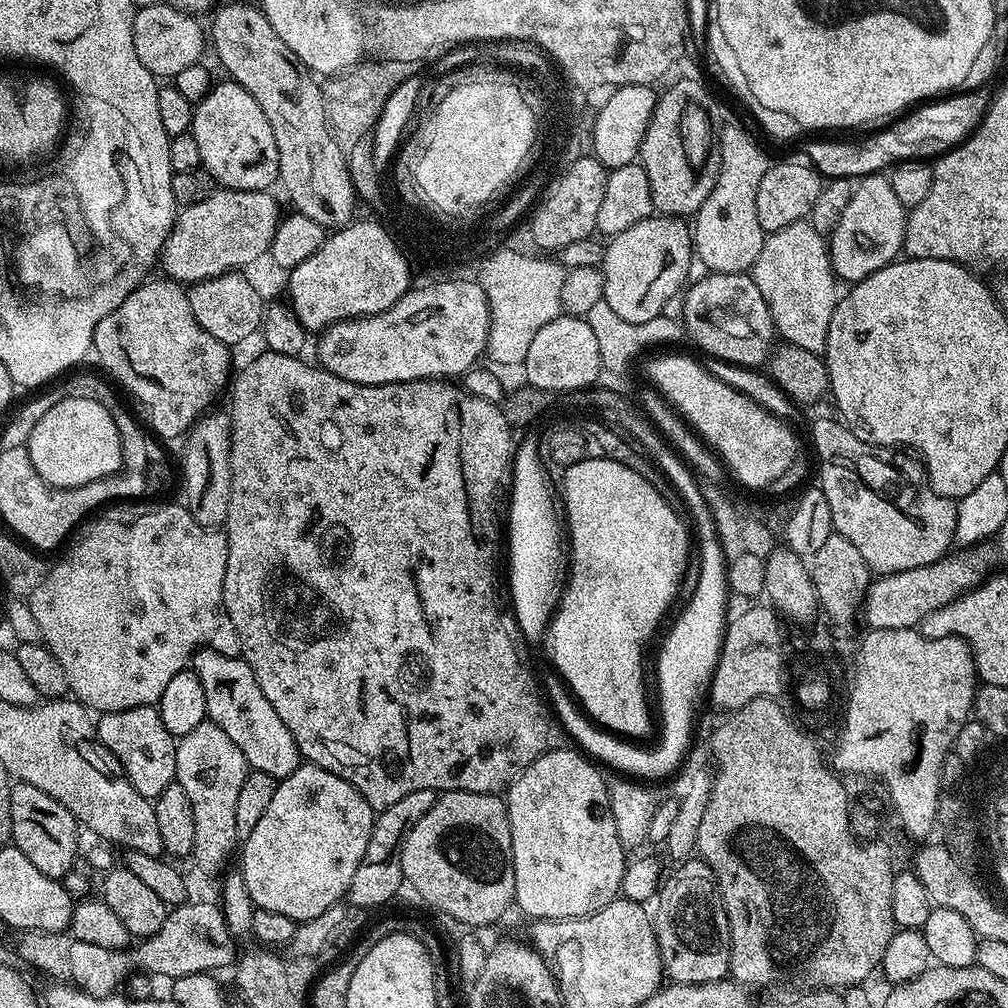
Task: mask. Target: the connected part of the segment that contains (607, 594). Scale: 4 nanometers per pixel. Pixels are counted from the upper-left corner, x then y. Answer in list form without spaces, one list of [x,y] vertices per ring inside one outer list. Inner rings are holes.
[[[598,459],[598,460],[587,460],[586,462],[578,462],[574,466],[570,466],[569,468],[563,469],[562,476],[564,476],[564,508],[568,511],[568,524],[566,520],[566,528],[572,531],[572,573],[567,573],[566,576],[566,584],[568,580],[568,589],[563,589],[562,595],[558,600],[558,607],[555,609],[554,615],[546,629],[546,641],[548,640],[548,652],[552,655],[552,664],[557,668],[559,679],[563,680],[565,684],[568,685],[573,697],[578,701],[579,707],[583,709],[585,713],[599,727],[613,733],[619,734],[624,738],[644,738],[640,736],[644,736],[648,731],[652,728],[652,716],[648,713],[648,700],[644,697],[644,647],[648,644],[648,639],[652,636],[652,631],[655,633],[660,626],[660,619],[664,617],[664,612],[669,606],[672,605],[672,599],[676,596],[676,588],[680,585],[680,578],[684,575],[684,563],[688,561],[688,554],[690,551],[690,545],[688,545],[688,534],[690,538],[690,532],[684,529],[685,521],[681,519],[678,514],[674,514],[673,510],[668,505],[668,502],[662,498],[662,495],[650,484],[646,478],[642,477],[640,474],[636,474],[634,470],[628,469],[624,465],[620,465],[616,461],[612,461],[609,459]]]

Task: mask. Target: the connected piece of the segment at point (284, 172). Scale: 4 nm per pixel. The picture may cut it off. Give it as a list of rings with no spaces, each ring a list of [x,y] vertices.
[[[255,3],[252,4],[222,6],[220,4],[211,13],[211,16],[213,15],[212,28],[210,24],[211,51],[212,48],[216,51],[221,66],[228,71],[227,75],[244,87],[262,106],[262,114],[266,114],[270,122],[270,130],[274,130],[274,142],[278,146],[278,166],[280,167],[278,180],[281,185],[284,183],[295,211],[301,212],[308,218],[314,218],[326,230],[335,230],[353,219],[352,211],[355,210],[356,204],[358,205],[358,197],[348,173],[345,153],[336,144],[328,125],[325,93],[321,85],[315,84],[317,81],[293,56],[286,42],[282,42],[282,38],[274,34],[274,26],[270,26],[268,17]]]

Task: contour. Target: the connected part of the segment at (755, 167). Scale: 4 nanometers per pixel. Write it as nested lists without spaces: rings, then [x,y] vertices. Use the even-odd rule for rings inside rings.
[[[728,124],[719,129],[720,133],[720,173],[710,198],[702,202],[696,211],[691,238],[694,252],[705,263],[707,271],[747,273],[758,254],[762,254],[765,232],[762,222],[758,222],[758,185],[770,159],[760,149],[760,144],[744,128]]]

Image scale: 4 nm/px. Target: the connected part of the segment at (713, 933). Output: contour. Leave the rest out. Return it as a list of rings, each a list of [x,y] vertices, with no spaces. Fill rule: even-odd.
[[[699,858],[688,860],[676,876],[663,881],[658,889],[660,909],[654,912],[656,945],[660,951],[662,972],[673,985],[705,984],[723,980],[729,975],[728,950],[725,937],[712,921],[713,874]]]

